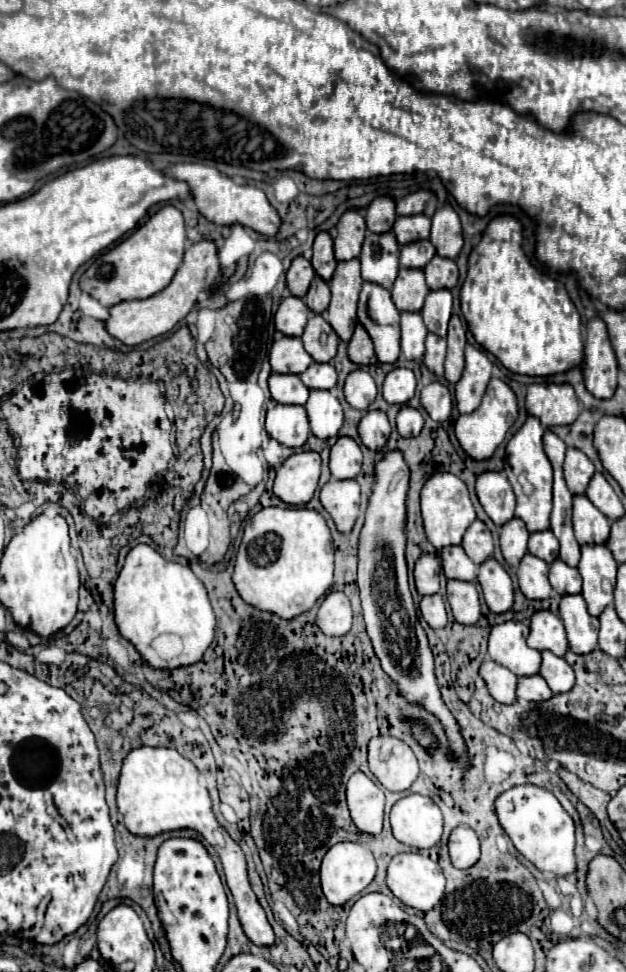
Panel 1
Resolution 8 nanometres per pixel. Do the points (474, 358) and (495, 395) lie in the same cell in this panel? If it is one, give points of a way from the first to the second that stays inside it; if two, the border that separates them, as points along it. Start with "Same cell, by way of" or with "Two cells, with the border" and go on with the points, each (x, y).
Two cells, with the border (460, 414), (473, 413), (481, 405), (489, 381), (494, 374)

